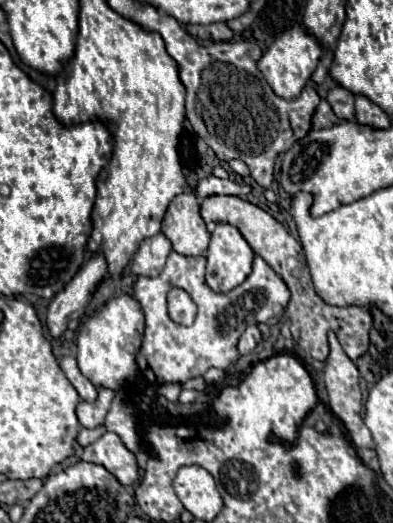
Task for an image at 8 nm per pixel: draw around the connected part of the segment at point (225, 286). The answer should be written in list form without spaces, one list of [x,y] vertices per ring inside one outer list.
[[[218,223],[210,235],[206,259],[206,285],[212,291],[228,293],[250,275],[254,251],[234,225]]]

